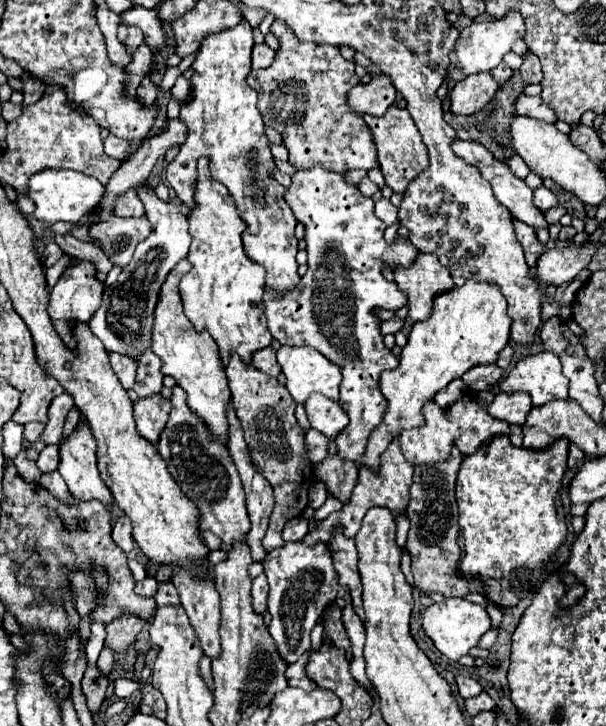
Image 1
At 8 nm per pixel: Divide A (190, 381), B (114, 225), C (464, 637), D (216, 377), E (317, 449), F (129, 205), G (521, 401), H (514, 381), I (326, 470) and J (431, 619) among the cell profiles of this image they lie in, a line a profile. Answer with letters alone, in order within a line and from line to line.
A D
B
C J
E
F
G
H
I

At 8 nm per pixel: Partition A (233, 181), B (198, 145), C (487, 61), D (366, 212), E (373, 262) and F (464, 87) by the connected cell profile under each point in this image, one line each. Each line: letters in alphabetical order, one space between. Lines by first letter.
A B
C
D E
F

